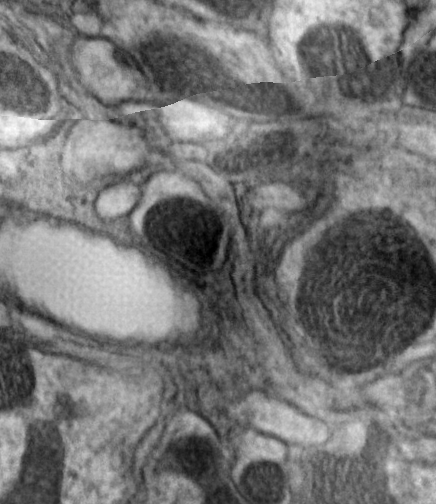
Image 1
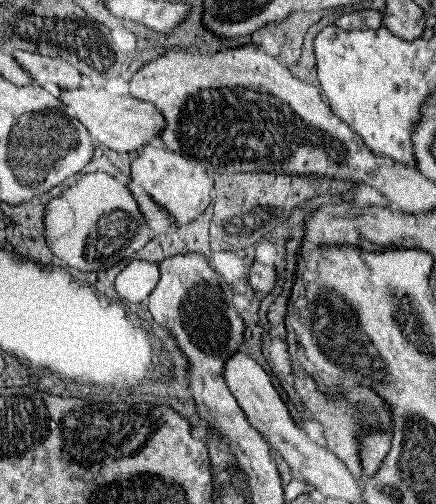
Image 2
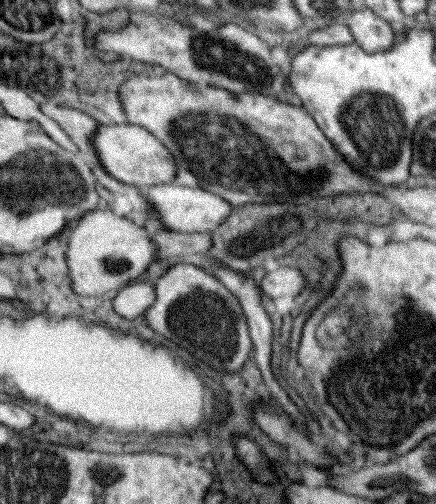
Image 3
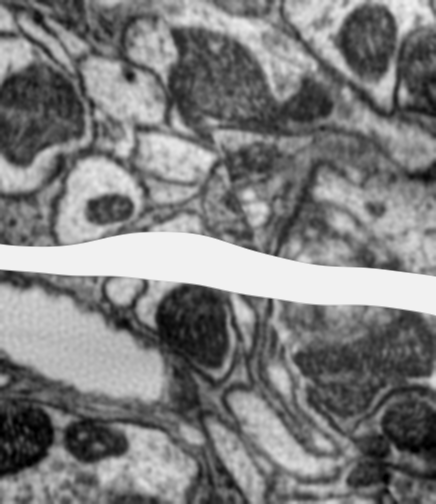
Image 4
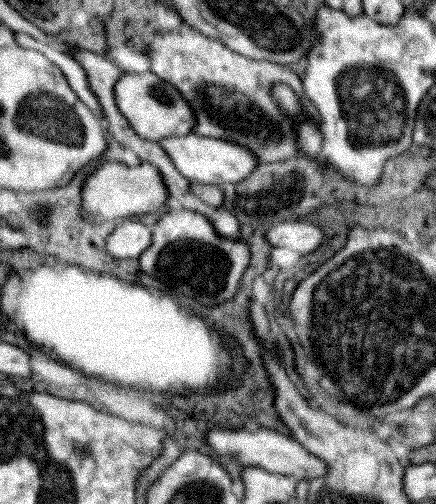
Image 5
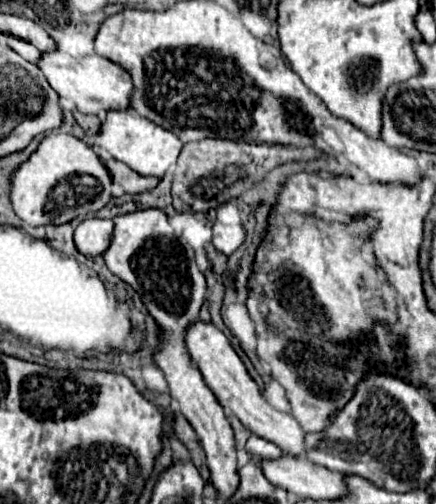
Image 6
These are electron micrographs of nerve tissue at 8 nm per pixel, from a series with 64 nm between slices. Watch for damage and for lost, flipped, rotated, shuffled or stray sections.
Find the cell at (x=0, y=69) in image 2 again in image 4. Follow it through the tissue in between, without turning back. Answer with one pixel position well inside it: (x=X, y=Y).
(x=1, y=17)

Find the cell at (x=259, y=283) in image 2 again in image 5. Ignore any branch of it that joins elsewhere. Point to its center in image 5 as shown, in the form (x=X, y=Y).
(x=302, y=237)

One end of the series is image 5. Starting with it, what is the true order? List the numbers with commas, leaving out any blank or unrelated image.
5, 1, 3, 4, 6, 2

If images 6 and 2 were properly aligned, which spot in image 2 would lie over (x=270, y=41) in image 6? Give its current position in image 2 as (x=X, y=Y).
(x=313, y=79)

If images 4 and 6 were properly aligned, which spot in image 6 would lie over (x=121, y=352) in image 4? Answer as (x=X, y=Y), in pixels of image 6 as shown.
(x=88, y=298)

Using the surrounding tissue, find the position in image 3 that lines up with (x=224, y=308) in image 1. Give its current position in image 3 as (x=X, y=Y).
(x=253, y=394)

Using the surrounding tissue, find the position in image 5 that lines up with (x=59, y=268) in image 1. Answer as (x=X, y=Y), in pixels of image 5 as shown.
(x=68, y=312)

